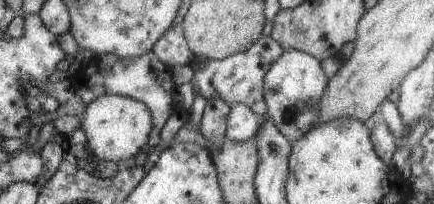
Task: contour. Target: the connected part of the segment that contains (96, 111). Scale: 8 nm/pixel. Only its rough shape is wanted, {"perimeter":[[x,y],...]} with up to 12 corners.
{"perimeter":[[103,94],[81,128],[97,161],[123,162],[148,142],[153,115],[136,99]]}

